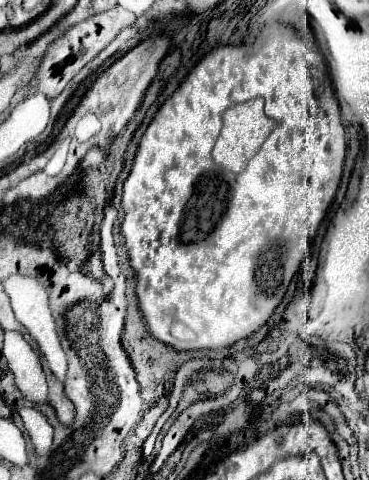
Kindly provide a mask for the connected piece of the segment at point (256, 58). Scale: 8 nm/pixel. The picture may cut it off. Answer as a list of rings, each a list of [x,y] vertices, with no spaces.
[[[277,23],[275,27],[267,27],[259,35],[259,39],[251,45],[223,45],[223,47],[209,51],[189,71],[189,75],[181,81],[181,85],[175,89],[175,93],[171,97],[167,97],[165,103],[155,113],[153,121],[149,123],[149,127],[145,129],[145,133],[141,137],[137,155],[133,159],[131,173],[129,173],[125,187],[123,187],[123,203],[121,205],[125,209],[125,219],[123,219],[121,231],[125,235],[125,243],[129,249],[131,267],[137,273],[135,293],[139,299],[139,307],[143,311],[143,317],[147,321],[151,335],[157,337],[159,341],[171,345],[173,349],[181,351],[181,349],[223,349],[223,347],[233,345],[239,339],[251,337],[255,331],[259,331],[267,323],[267,319],[271,317],[275,307],[281,303],[293,275],[297,273],[297,269],[303,261],[303,255],[309,247],[309,241],[317,235],[317,227],[323,221],[323,217],[325,217],[325,213],[327,213],[327,209],[339,189],[345,149],[347,149],[345,127],[341,123],[341,113],[339,113],[339,105],[337,105],[337,99],[335,99],[335,93],[331,87],[327,65],[323,61],[323,55],[319,51],[317,43],[313,47],[313,41],[309,41],[301,31],[293,29],[291,25]]]

